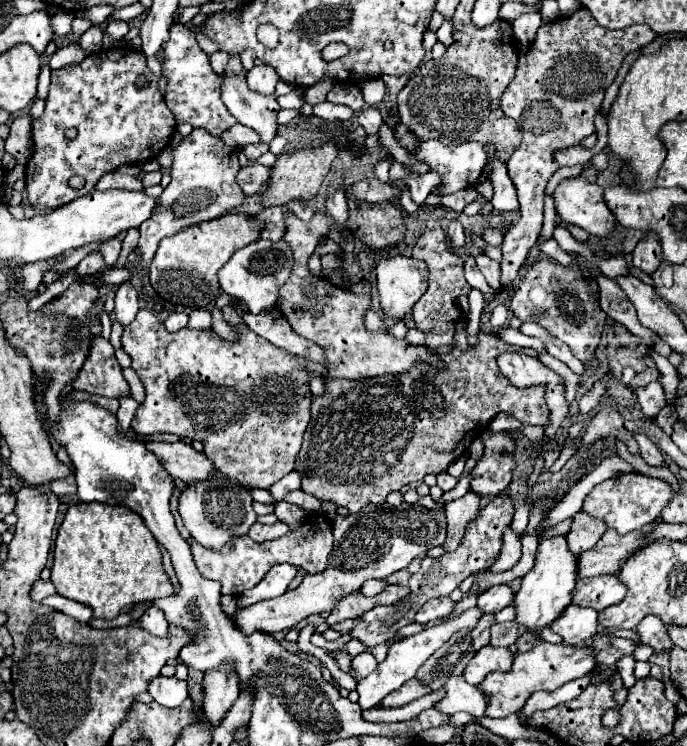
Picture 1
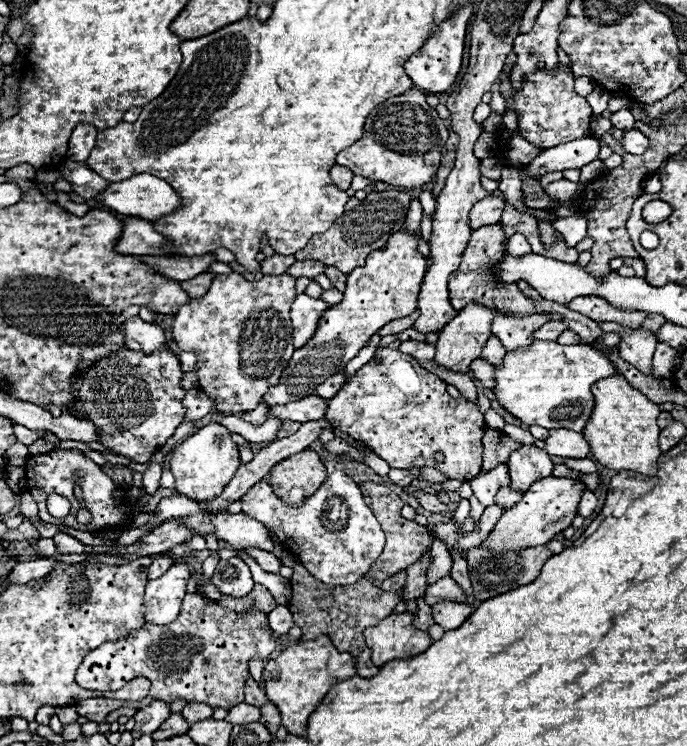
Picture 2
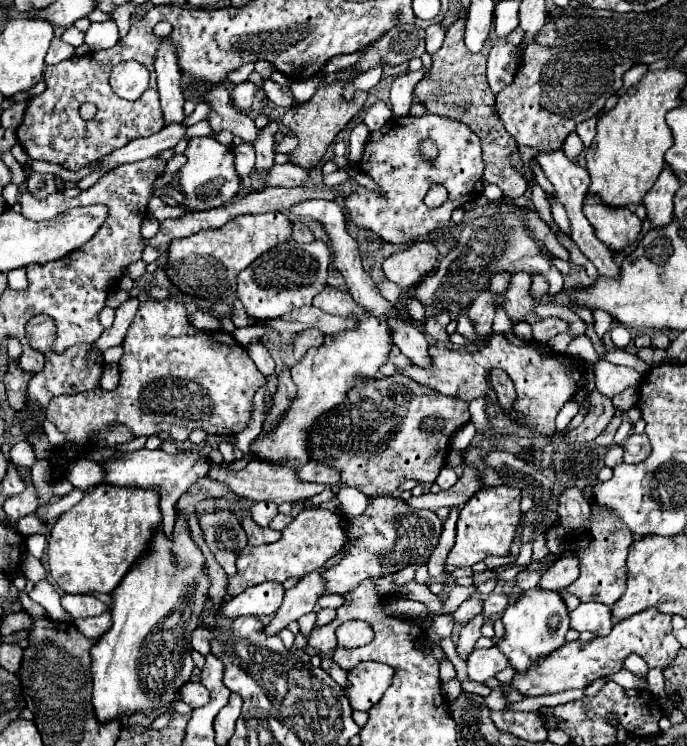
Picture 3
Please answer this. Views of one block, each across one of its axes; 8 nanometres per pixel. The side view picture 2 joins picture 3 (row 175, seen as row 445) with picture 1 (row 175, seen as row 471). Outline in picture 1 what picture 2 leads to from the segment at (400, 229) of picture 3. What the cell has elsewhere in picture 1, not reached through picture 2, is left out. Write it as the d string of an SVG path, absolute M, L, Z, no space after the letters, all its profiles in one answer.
M418 140L418 146L414 148L412 156L420 162L426 162L432 172L438 172L442 178L442 184L436 186L440 194L454 194L464 188L474 188L478 184L478 178L482 174L482 168L486 164L488 154L484 152L484 146L480 142L464 142L458 146L444 146L440 140Z

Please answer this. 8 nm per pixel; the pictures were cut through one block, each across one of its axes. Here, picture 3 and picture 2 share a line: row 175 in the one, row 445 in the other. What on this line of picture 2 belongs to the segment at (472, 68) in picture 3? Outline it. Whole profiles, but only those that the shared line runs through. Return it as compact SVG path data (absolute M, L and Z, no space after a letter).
M486 428L482 444L484 444L484 466L482 466L484 470L492 470L500 464L506 464L508 454L512 454L512 450L520 448L518 442L512 442L512 438L508 438L500 430L492 430L492 428Z

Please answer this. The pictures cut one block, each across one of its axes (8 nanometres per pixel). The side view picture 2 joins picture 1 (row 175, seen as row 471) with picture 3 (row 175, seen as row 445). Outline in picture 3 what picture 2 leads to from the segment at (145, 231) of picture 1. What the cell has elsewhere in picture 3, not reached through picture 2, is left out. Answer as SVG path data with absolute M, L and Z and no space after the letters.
M204 136L192 138L184 154L188 156L188 162L178 172L180 188L186 194L184 206L188 206L190 210L210 210L230 202L236 196L236 192L240 190L240 178L234 170L232 148L216 142L212 136Z

